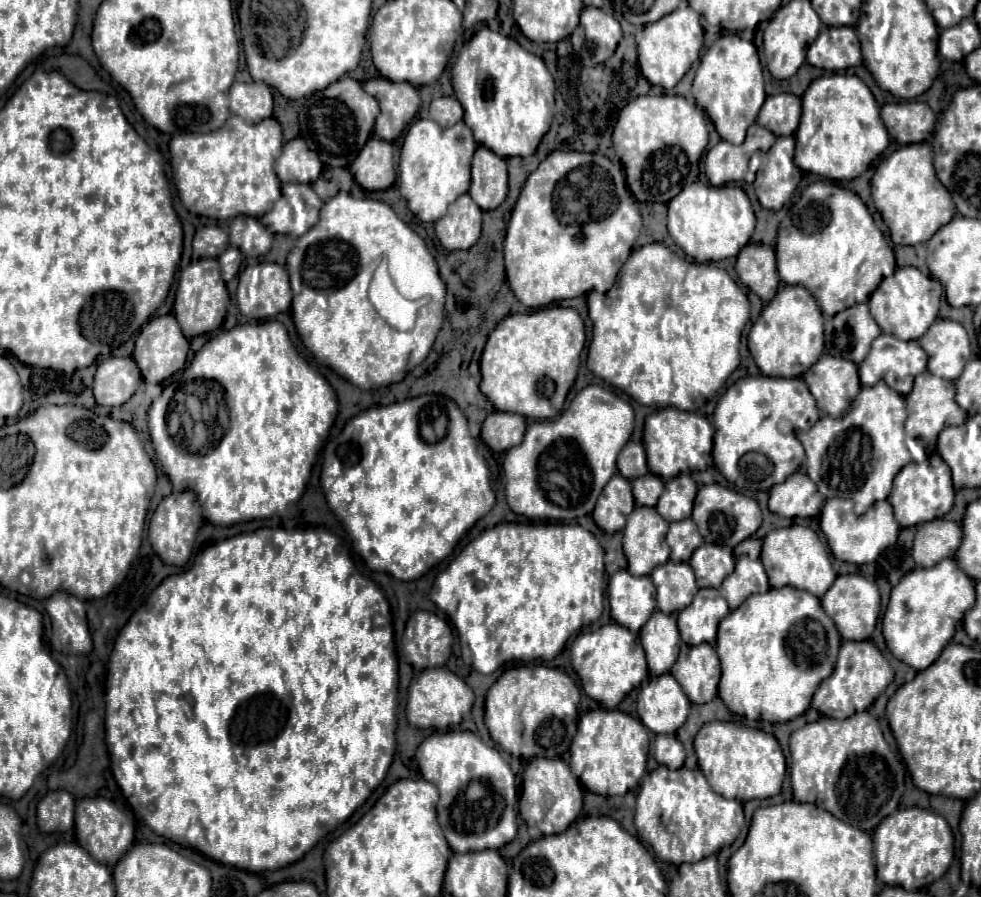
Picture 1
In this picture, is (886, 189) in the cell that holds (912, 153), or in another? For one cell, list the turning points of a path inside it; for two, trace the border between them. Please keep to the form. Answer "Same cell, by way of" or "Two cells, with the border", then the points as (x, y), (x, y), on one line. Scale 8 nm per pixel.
Same cell, by way of (900, 173)

